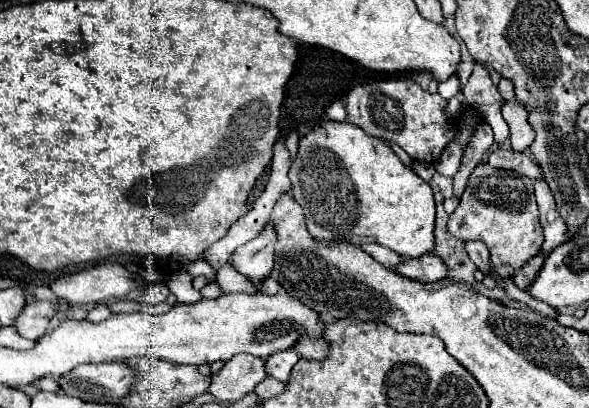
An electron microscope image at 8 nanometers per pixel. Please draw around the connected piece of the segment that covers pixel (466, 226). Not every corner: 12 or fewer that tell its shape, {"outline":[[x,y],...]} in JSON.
{"outline":[[478,164],[448,232],[512,276],[544,244],[532,180]]}

